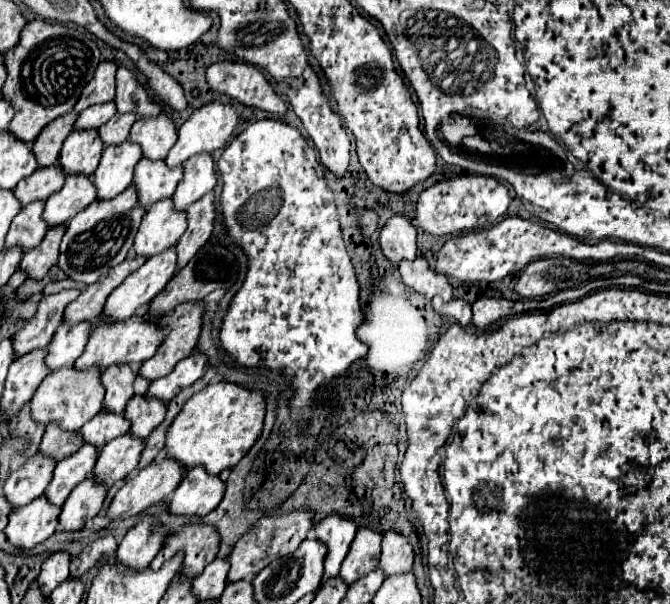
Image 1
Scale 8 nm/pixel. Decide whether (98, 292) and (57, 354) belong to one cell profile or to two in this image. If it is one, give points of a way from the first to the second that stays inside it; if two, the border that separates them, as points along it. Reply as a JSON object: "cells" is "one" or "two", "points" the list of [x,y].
{"cells":"two","points":[[64,321],[66,322],[66,324],[69,325],[76,325],[78,324],[78,322],[86,321],[89,322],[91,325]]}

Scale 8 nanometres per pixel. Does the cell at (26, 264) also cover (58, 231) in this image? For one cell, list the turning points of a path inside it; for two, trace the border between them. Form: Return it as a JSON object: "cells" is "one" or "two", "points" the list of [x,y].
{"cells":"one","points":[[50,257]]}

